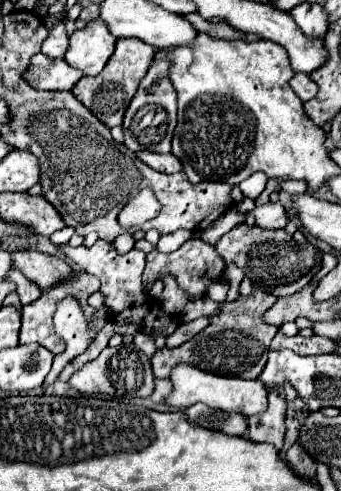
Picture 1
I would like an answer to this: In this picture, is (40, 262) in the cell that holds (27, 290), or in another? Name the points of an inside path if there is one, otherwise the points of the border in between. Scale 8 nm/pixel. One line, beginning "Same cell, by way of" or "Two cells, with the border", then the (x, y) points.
Two cells, with the border (13, 268), (18, 269), (18, 271), (21, 271), (28, 279), (30, 279), (30, 281), (36, 283), (36, 285), (40, 287), (40, 289), (42, 290)

